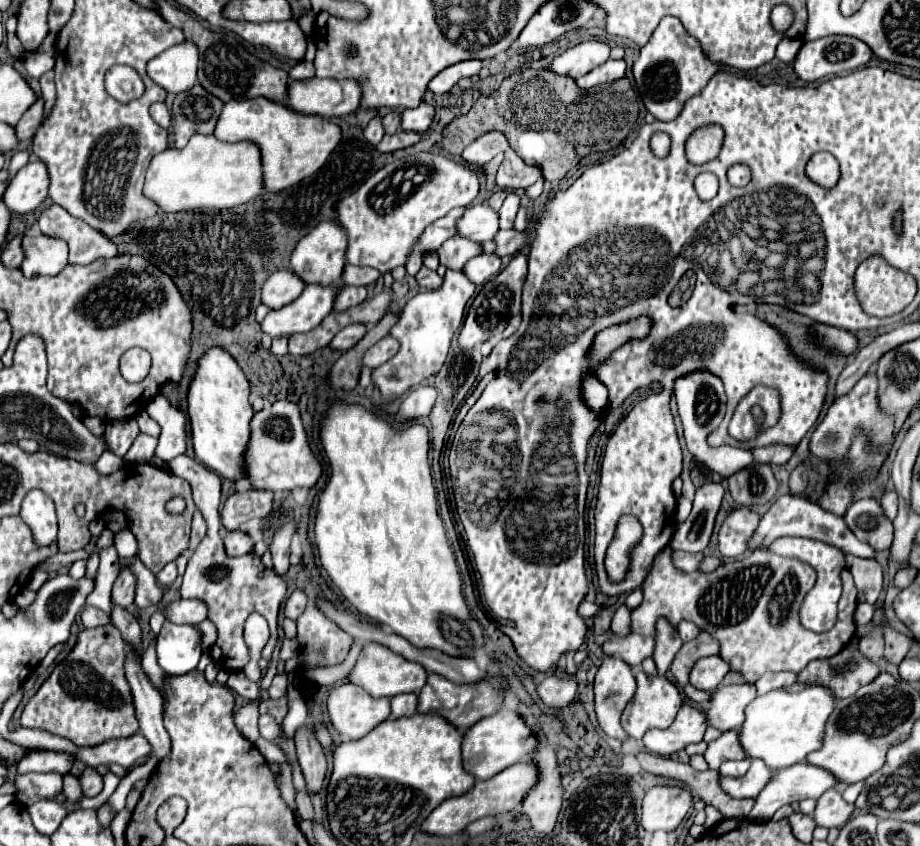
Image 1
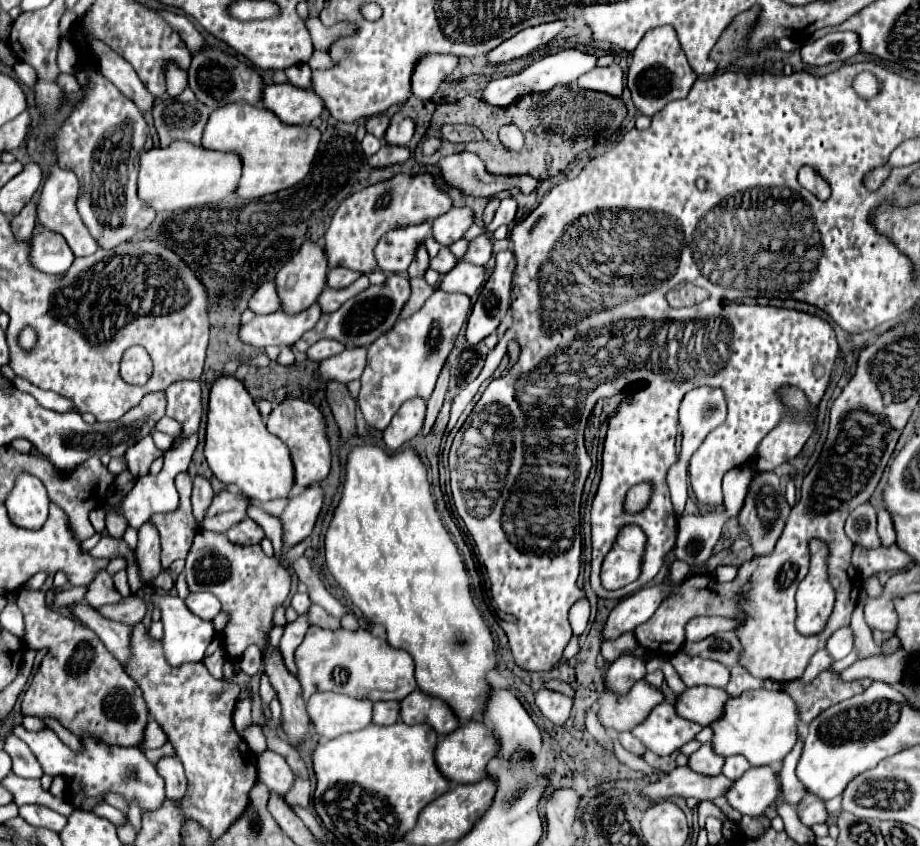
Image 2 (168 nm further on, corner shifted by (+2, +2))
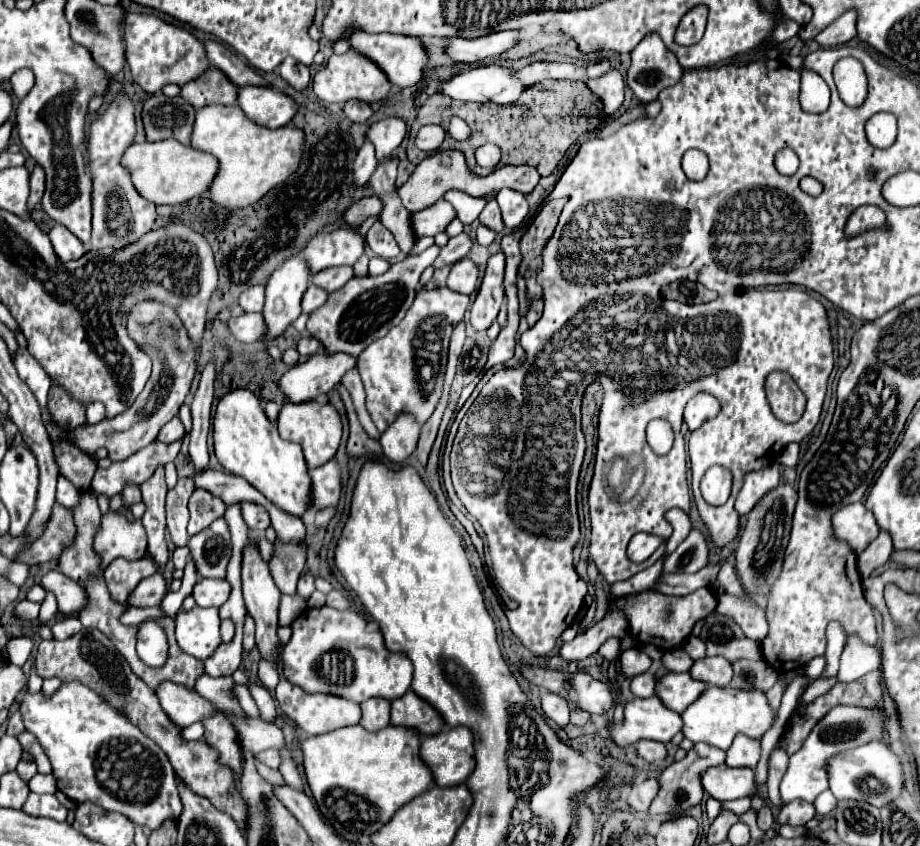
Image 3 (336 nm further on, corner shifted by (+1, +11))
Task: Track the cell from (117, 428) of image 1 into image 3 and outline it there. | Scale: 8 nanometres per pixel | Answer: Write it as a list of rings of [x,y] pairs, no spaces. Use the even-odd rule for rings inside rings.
[[[155,439],[155,443],[149,443],[147,447],[139,449],[127,461],[113,462],[107,469],[98,467],[91,487],[97,495],[113,497],[123,489],[125,483],[147,481],[151,473],[155,473],[155,467],[159,467],[159,463],[165,465],[169,461],[175,461],[181,451],[181,445],[183,439],[179,439],[179,443],[159,443],[159,439]]]

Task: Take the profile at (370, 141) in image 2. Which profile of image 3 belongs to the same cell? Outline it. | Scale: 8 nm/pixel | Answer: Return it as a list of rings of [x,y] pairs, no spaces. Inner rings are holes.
[[[363,143],[363,147],[357,153],[355,159],[355,167],[353,167],[353,181],[355,185],[365,185],[371,177],[371,173],[375,171],[377,159],[375,159],[375,147],[371,147],[371,143]]]

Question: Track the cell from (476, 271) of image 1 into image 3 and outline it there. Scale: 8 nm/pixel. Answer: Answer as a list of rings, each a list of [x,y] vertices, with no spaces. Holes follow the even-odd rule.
[[[461,259],[451,267],[451,273],[447,277],[447,287],[471,295],[477,289],[477,281],[479,281],[477,265],[471,259]]]

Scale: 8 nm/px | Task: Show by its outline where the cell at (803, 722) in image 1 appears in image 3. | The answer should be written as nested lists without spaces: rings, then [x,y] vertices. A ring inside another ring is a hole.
[[[709,685],[705,693],[691,703],[683,717],[683,735],[693,743],[709,743],[717,749],[727,751],[735,735],[743,733],[751,739],[763,739],[775,721],[775,711],[771,709],[767,695],[763,691],[739,691],[733,687],[713,687]]]

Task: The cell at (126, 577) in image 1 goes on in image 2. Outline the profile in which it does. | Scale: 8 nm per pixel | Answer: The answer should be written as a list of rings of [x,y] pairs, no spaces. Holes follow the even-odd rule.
[[[146,522],[138,530],[138,546],[136,546],[136,558],[140,564],[140,572],[144,580],[154,578],[160,574],[160,534],[154,524]]]

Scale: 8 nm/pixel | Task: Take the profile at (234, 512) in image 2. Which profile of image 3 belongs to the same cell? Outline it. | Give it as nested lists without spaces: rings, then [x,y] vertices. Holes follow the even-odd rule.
[[[195,489],[189,499],[189,511],[191,511],[191,521],[187,527],[189,537],[209,527],[215,519],[221,519],[225,515],[225,509],[227,509],[227,503],[223,503],[221,499],[215,499],[215,495],[211,495],[209,491]]]

